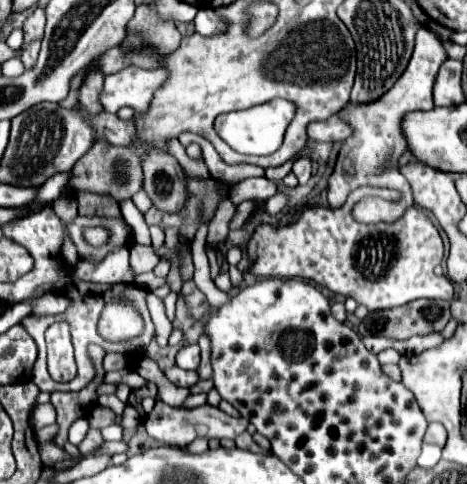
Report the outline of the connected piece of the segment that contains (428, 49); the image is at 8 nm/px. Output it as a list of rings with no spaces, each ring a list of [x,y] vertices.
[[[421,26],[415,36],[415,50],[409,60],[409,66],[403,72],[403,76],[395,82],[395,86],[373,104],[367,104],[367,106],[347,104],[343,108],[341,116],[353,126],[353,136],[349,136],[343,142],[339,158],[337,158],[337,166],[335,166],[333,174],[329,176],[329,204],[331,204],[331,208],[343,206],[343,202],[347,200],[351,190],[355,190],[359,186],[379,186],[379,188],[389,188],[389,190],[401,192],[401,200],[391,202],[391,206],[395,206],[391,212],[393,220],[397,220],[405,208],[413,206],[411,188],[409,188],[407,180],[399,174],[399,158],[403,152],[409,150],[407,138],[403,136],[403,118],[409,112],[435,108],[433,84],[435,84],[441,62],[445,62],[447,58],[449,56],[443,48],[441,38],[433,30]]]

